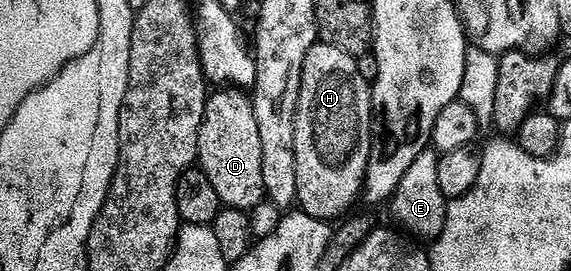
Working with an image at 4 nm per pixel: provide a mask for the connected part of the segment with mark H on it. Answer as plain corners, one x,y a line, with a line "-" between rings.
323,44
312,46
306,56
306,64
302,68
302,84
294,132
296,171
298,172
296,202
303,213
311,218
325,220
340,217
343,219
349,213
347,210
355,204
360,190
362,194
366,186
373,137
372,88
369,82
362,80
362,72
358,68
356,58
337,47

